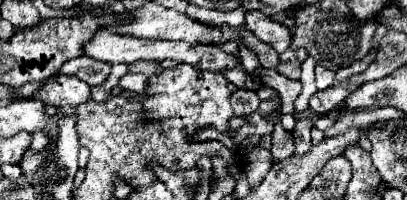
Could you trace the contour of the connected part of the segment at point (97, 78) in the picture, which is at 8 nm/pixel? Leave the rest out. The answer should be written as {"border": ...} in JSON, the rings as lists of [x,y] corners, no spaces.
{"border":[[[82,56],[82,58],[74,58],[74,60],[64,62],[64,66],[60,68],[60,74],[78,76],[80,80],[84,80],[90,86],[100,86],[108,78],[110,68],[112,66],[108,66],[108,64],[102,64],[94,58]]]}

